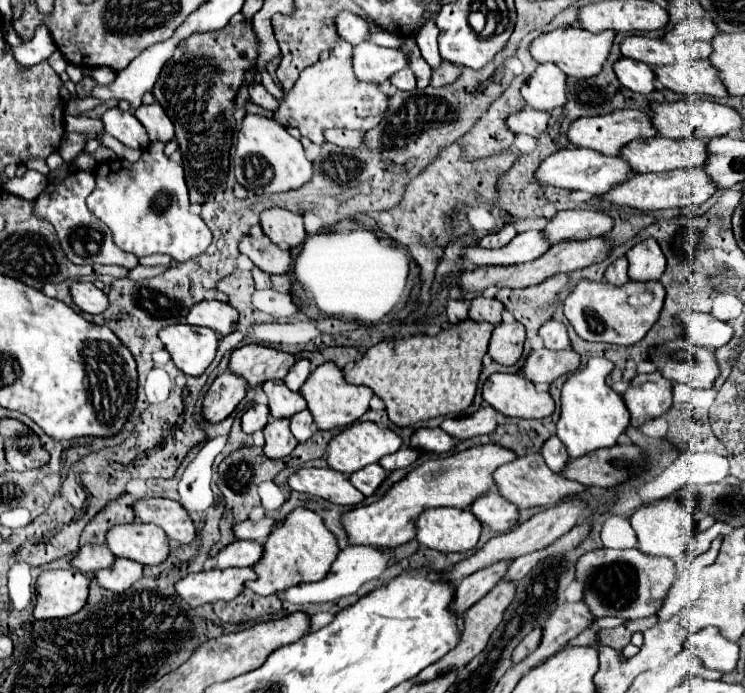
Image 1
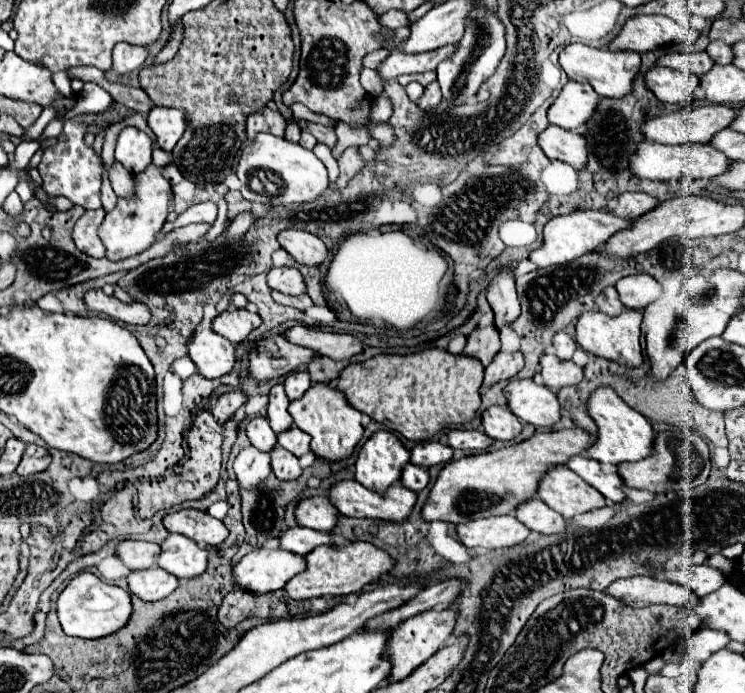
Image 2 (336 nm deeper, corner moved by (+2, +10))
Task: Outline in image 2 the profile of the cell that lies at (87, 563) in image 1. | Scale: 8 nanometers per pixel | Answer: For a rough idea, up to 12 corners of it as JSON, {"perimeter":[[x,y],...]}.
{"perimeter":[[126,540],[118,558],[132,570],[158,566],[160,544]]}

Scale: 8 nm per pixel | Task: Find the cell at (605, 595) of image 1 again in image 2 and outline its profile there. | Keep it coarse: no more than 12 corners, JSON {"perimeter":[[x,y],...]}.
{"perimeter":[[708,564],[662,570],[696,596],[726,584],[724,572]]}

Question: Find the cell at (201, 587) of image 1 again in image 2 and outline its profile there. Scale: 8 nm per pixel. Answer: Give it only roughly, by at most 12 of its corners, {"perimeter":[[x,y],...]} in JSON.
{"perimeter":[[256,548],[234,566],[254,594],[282,590],[304,556]]}

